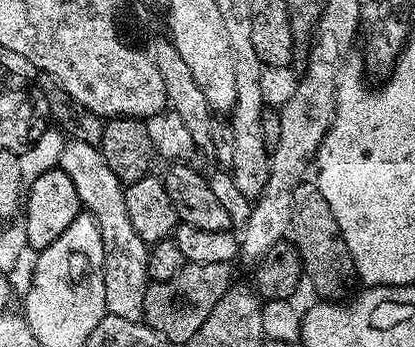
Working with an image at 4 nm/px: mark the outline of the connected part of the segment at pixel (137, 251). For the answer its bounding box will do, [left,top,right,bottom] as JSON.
[59,141,151,321]

